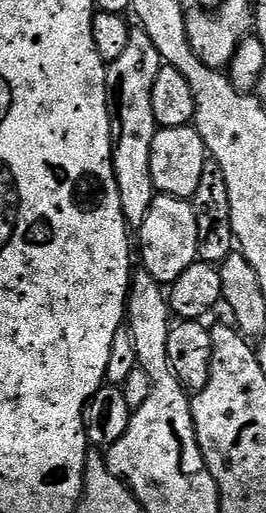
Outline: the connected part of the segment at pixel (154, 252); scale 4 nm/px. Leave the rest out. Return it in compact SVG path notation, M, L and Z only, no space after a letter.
M154 195L151 210L139 230L141 236L141 260L144 271L151 274L162 286L174 284L187 270L187 266L198 263L197 243L199 226L195 226L195 210L192 203L174 196Z

